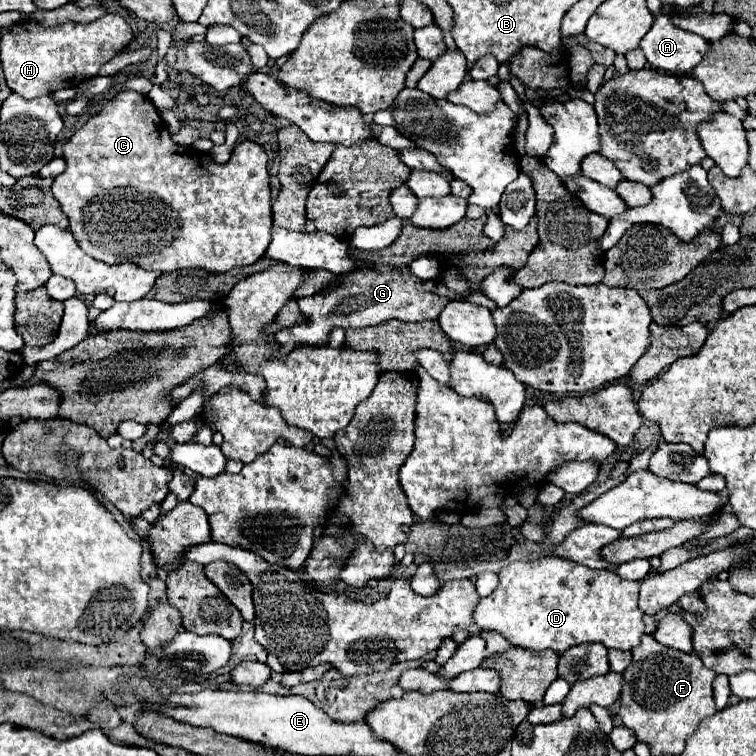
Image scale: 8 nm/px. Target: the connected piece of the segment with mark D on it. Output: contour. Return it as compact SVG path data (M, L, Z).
M553 555L541 557L537 561L517 561L499 571L499 585L497 589L479 601L473 621L479 629L491 629L505 639L509 639L517 647L525 647L531 651L551 649L555 653L563 653L567 647L579 643L603 643L607 649L633 649L641 639L645 625L643 625L643 611L637 605L639 597L639 583L625 581L617 577L615 571L609 569L589 569L577 565L573 561L557 559Z

